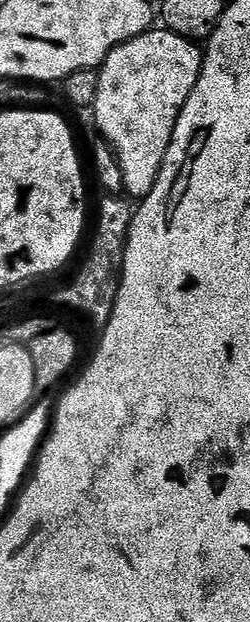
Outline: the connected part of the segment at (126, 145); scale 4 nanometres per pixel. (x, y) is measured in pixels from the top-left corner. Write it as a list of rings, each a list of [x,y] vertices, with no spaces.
[[[154,26],[149,31],[123,42],[118,48],[112,48],[101,63],[97,72],[99,94],[95,94],[91,115],[97,123],[98,130],[105,135],[102,136],[104,143],[113,149],[113,155],[117,157],[119,166],[123,170],[126,197],[140,202],[147,194],[151,194],[159,178],[159,170],[163,166],[167,146],[171,146],[171,138],[175,134],[179,114],[187,98],[191,98],[191,90],[195,90],[195,82],[199,82],[202,59],[202,49],[194,41],[183,38],[164,26]]]

